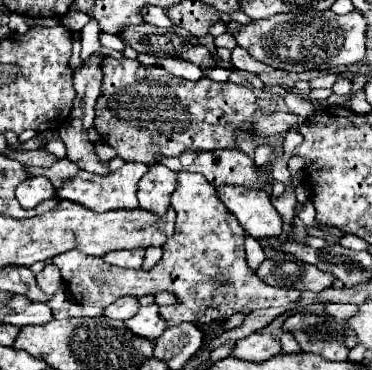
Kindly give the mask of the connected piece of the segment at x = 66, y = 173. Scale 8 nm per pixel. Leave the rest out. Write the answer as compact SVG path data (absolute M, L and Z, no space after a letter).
M63 158L63 160L57 160L57 164L53 164L51 168L37 168L37 166L27 166L29 172L33 172L33 176L49 176L49 180L53 180L53 186L57 190L61 190L61 186L71 180L81 168L77 168L71 160Z

